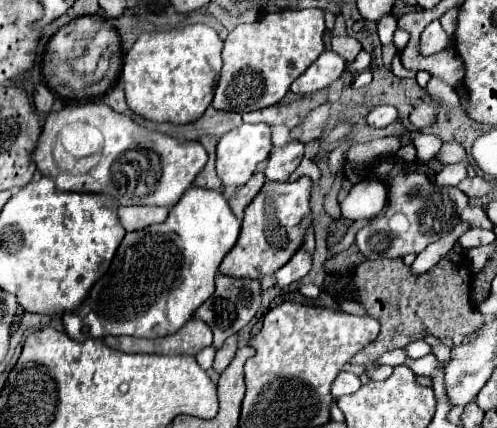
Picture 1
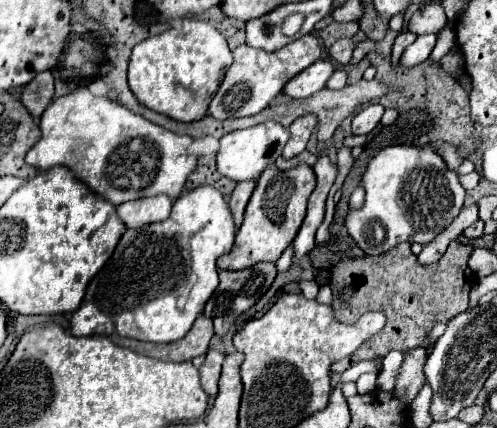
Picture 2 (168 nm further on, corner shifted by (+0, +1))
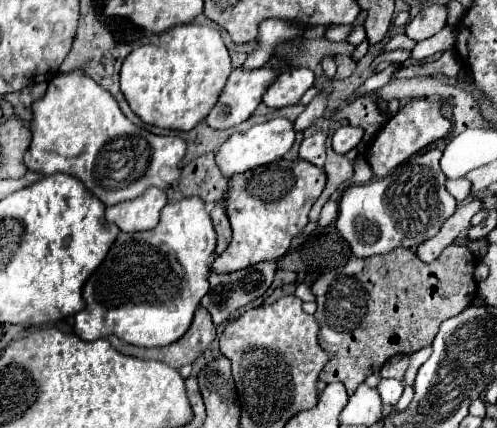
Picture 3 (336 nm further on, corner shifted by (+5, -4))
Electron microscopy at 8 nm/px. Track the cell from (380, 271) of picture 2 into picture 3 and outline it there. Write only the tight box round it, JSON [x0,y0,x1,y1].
[313,245,477,393]

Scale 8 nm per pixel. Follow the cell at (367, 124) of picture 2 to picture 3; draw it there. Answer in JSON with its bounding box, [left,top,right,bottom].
[333,125,363,153]

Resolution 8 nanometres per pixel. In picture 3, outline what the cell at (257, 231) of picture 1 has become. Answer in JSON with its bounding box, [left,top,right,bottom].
[213,159,325,273]

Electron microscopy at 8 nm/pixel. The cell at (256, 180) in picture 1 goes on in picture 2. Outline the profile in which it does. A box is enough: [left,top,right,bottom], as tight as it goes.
[228,182,256,226]

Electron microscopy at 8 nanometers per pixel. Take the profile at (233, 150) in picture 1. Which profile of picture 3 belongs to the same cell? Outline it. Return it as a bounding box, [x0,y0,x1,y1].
[215,119,295,177]

